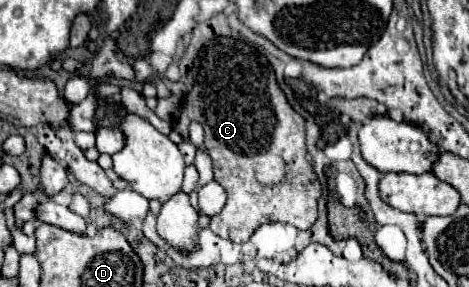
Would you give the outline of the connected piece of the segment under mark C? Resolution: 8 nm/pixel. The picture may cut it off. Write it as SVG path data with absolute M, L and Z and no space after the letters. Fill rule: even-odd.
M218 36L200 50L194 60L192 74L194 88L186 94L182 114L174 128L184 138L188 138L188 124L192 120L198 120L204 126L204 144L210 150L214 180L228 194L222 212L210 218L210 230L232 242L248 242L254 230L266 222L286 222L298 230L308 230L318 218L318 198L322 196L322 184L318 182L318 176L308 160L306 120L288 104L276 82L270 62L242 40Z

